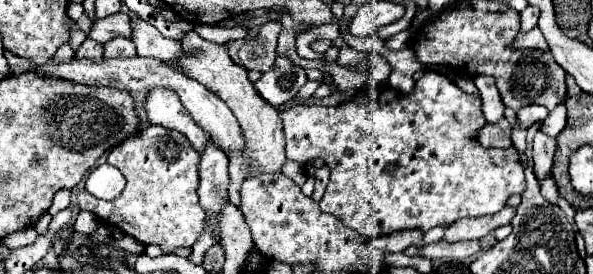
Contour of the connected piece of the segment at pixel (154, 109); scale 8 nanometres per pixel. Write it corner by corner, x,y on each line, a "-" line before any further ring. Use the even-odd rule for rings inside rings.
150,90
150,102
146,96
144,110
150,124
160,124
164,128
182,132
198,152
202,152
206,142
210,142
210,136
206,136
206,132
202,132
202,128
198,128
198,124
190,120
190,114
186,112
186,108
182,108
178,96
171,90

